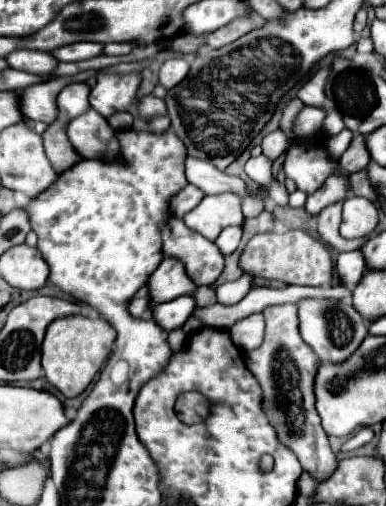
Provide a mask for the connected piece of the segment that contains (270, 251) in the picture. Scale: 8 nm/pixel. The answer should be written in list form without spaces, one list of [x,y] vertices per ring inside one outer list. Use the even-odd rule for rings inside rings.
[[[287,230],[283,234],[255,234],[239,256],[239,268],[255,278],[279,280],[283,284],[329,286],[333,282],[333,258],[329,248],[305,230]]]

